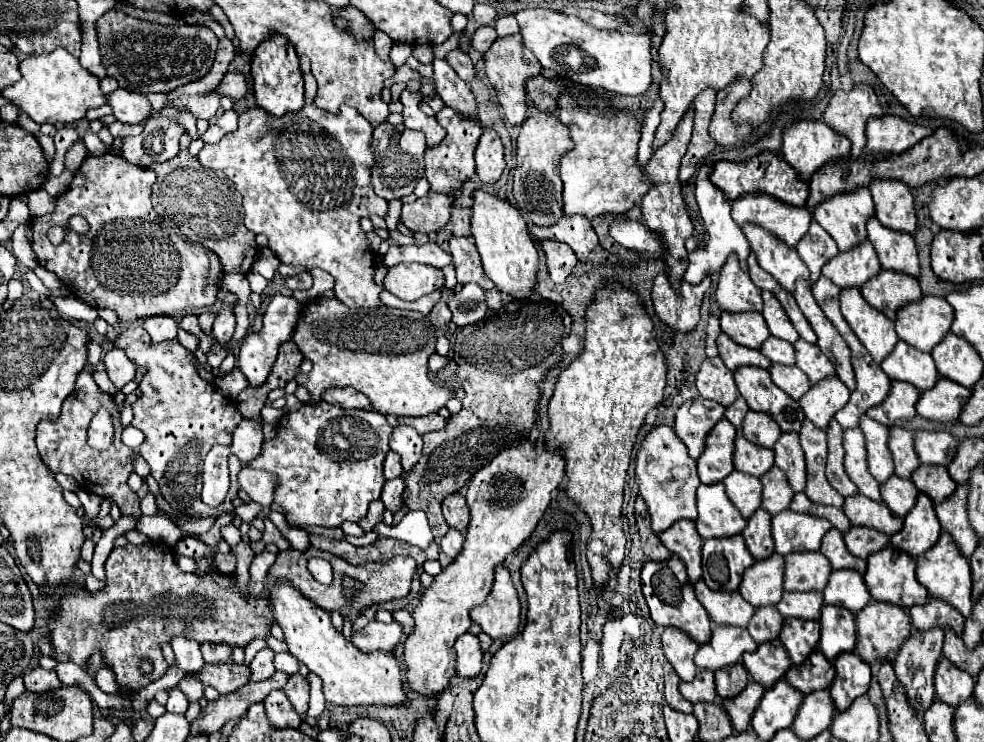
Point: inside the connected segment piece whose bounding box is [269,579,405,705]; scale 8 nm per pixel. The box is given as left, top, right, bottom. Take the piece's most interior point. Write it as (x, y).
(350, 677)

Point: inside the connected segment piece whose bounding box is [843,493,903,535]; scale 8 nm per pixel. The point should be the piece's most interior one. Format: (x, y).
(861, 511)

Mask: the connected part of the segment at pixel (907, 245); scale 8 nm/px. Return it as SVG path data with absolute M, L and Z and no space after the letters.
M869 217L867 235L873 243L879 261L885 269L905 271L909 275L919 273L919 259L913 237L905 231L895 231L877 221L877 217Z

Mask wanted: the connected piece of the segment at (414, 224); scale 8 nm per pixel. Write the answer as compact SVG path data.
M427 193L415 203L407 203L401 209L401 221L413 233L437 233L449 223L451 197L441 197L437 193Z

